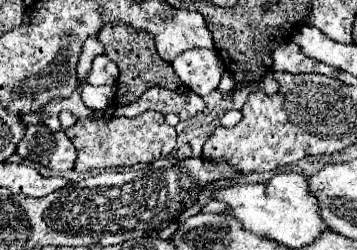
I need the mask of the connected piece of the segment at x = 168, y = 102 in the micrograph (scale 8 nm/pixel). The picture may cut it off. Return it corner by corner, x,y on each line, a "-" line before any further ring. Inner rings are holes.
162,87
148,89
136,102
126,106
118,106
112,110
114,116
128,116
134,118
147,110
162,112
162,114
176,114
180,120
188,120
206,108
204,100
194,92
170,90

